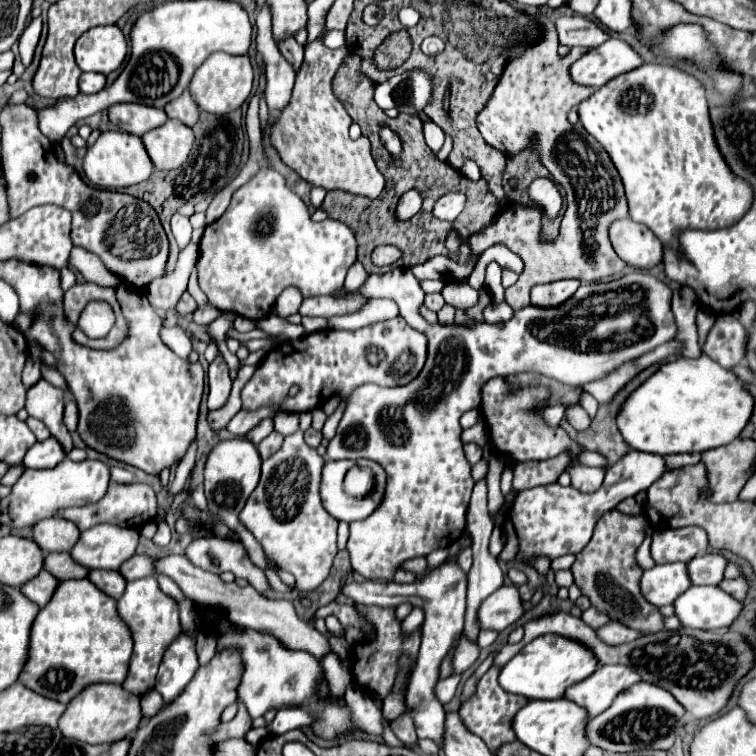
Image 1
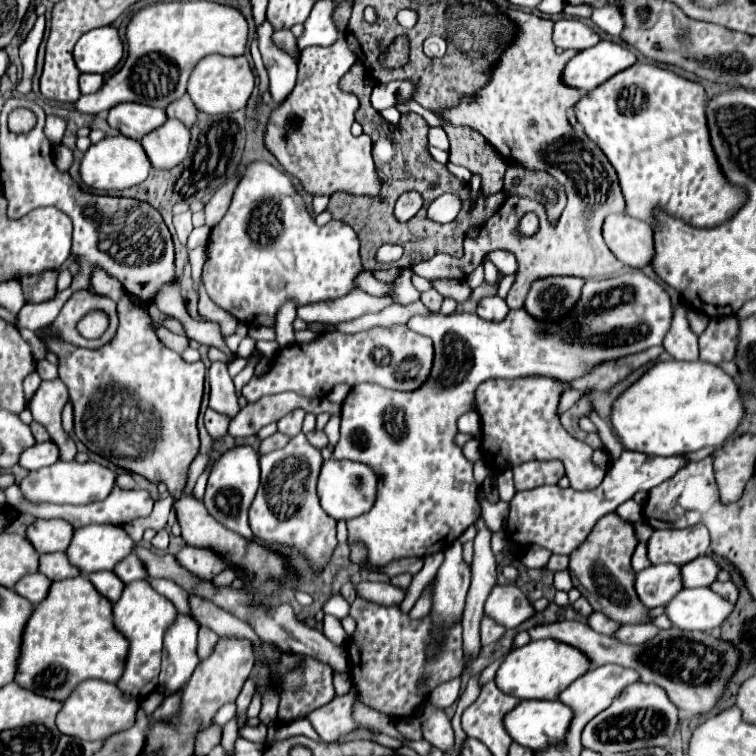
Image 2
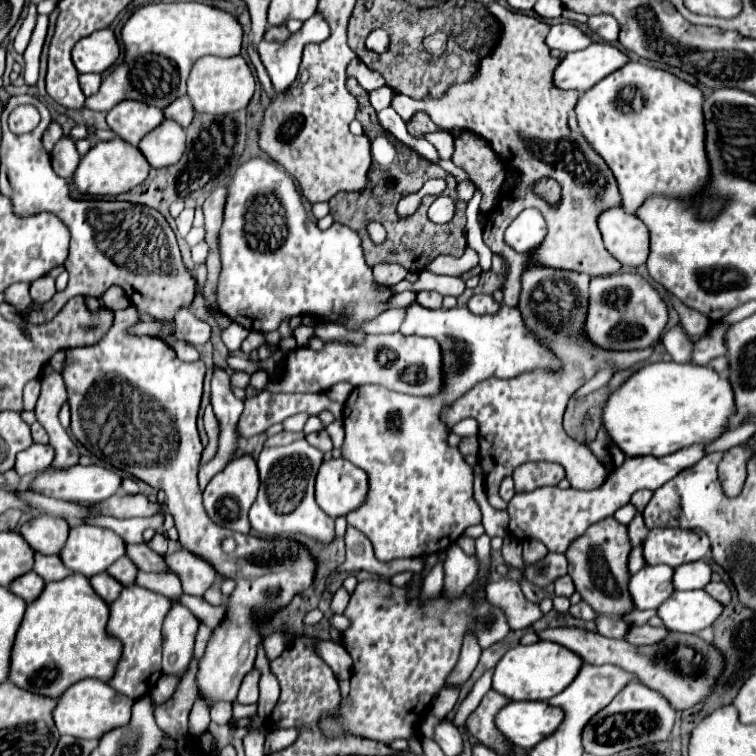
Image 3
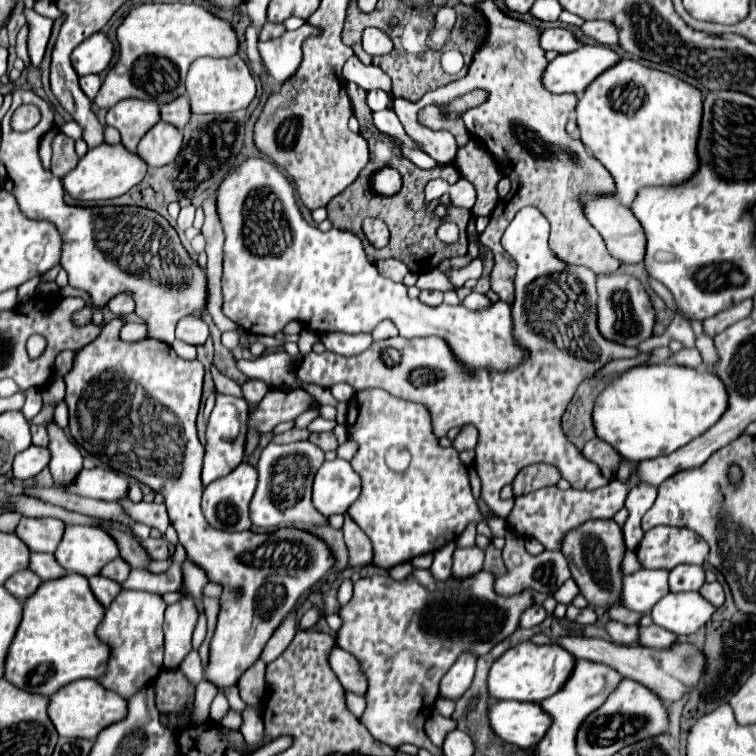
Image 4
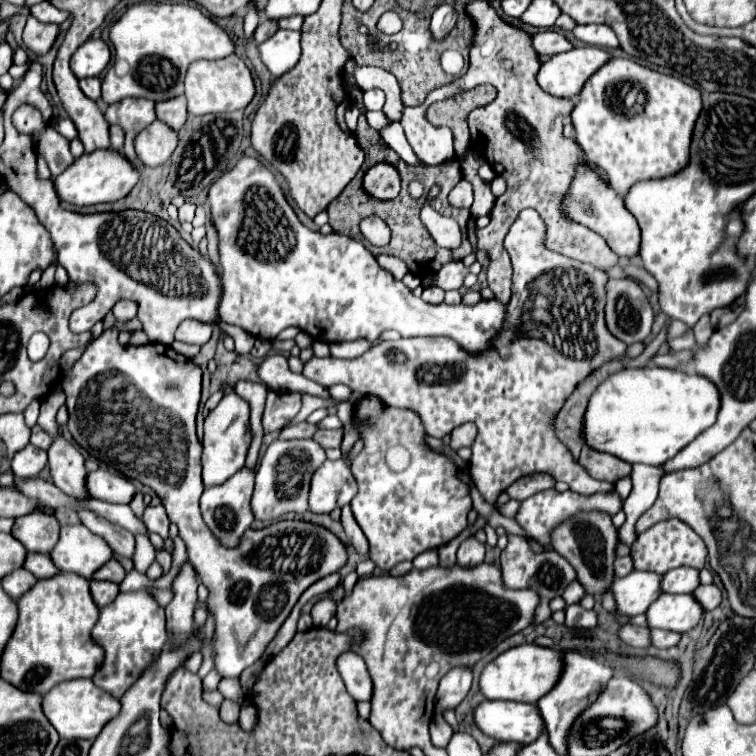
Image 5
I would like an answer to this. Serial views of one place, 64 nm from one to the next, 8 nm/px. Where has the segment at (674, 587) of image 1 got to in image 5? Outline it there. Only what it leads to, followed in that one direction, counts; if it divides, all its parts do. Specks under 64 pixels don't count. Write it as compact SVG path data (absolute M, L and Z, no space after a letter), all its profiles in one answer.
M632 572L618 578L612 586L618 612L636 616L648 610L648 606L662 594L662 574L656 572Z

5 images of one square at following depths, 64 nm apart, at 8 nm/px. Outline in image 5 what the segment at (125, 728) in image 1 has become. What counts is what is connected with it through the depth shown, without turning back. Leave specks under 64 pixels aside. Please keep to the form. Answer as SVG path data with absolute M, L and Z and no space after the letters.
M76 678L58 684L48 694L44 694L42 708L46 718L52 722L52 726L58 730L60 738L86 738L94 740L100 730L120 714L120 700L112 698L108 692L98 688L92 680Z

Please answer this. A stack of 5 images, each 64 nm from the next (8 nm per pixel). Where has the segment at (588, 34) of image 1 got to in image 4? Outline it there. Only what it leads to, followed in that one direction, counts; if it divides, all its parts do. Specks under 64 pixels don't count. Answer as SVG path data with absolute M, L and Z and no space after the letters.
M548 28L542 32L542 38L540 38L540 46L550 52L572 52L572 50L578 50L582 46L582 42L568 30L568 28Z

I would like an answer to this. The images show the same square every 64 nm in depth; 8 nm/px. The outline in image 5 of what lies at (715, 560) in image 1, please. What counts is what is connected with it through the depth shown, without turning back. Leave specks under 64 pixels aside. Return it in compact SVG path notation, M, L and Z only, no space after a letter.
M676 568L664 574L664 592L670 594L692 594L700 586L700 570Z

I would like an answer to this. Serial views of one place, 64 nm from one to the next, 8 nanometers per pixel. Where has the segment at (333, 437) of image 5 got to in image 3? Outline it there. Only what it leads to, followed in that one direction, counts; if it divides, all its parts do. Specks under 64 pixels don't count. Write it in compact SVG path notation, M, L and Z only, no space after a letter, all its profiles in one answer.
M326 430L308 434L306 440L308 440L314 448L318 448L318 450L322 450L322 452L330 452L330 450L332 450L332 440L330 440L330 436L326 434Z

